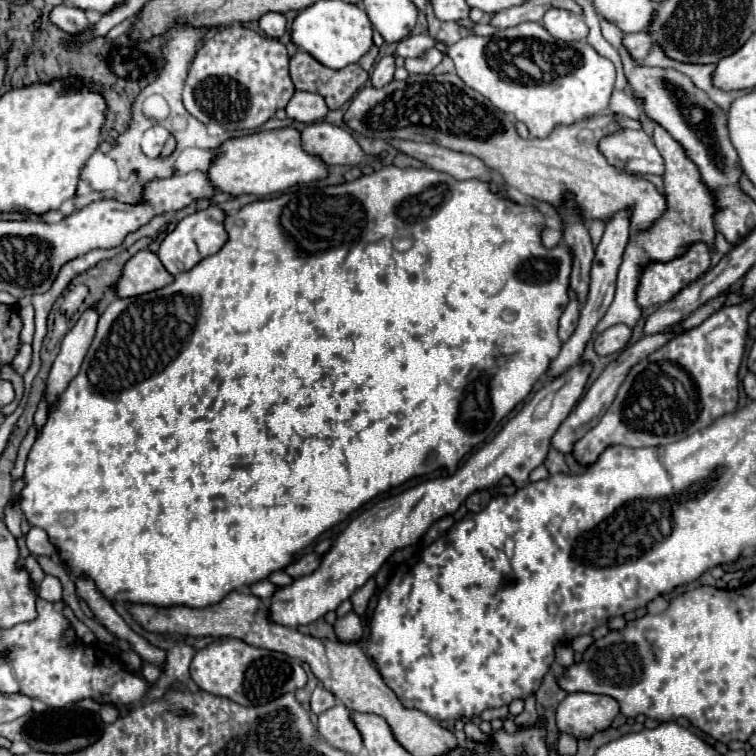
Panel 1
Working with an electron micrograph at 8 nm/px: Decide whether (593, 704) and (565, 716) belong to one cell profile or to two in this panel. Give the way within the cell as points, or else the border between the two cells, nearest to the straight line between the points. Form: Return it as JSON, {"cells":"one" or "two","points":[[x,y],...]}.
{"cells":"one","points":[[568,706]]}

